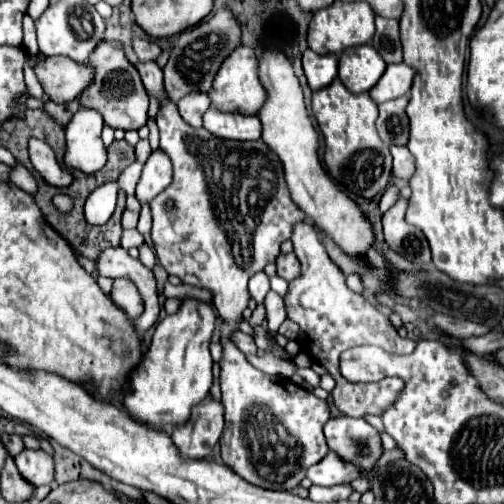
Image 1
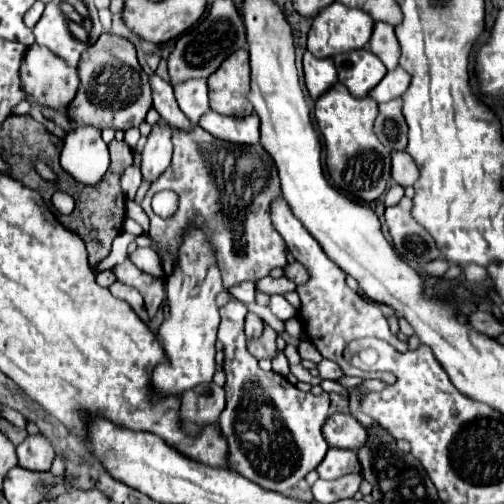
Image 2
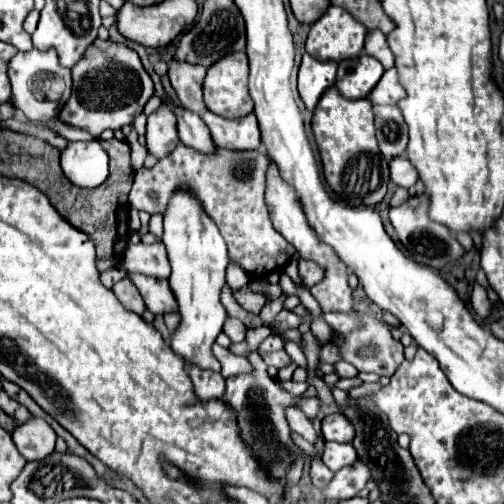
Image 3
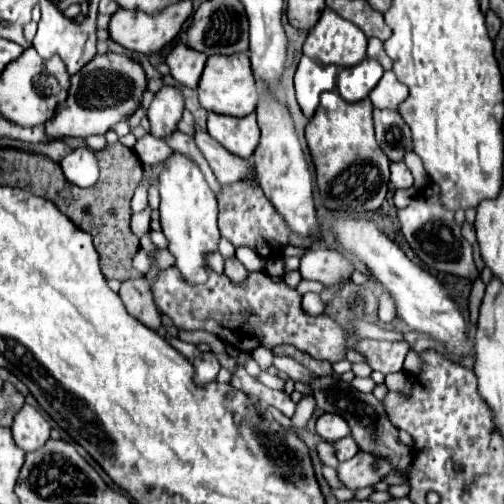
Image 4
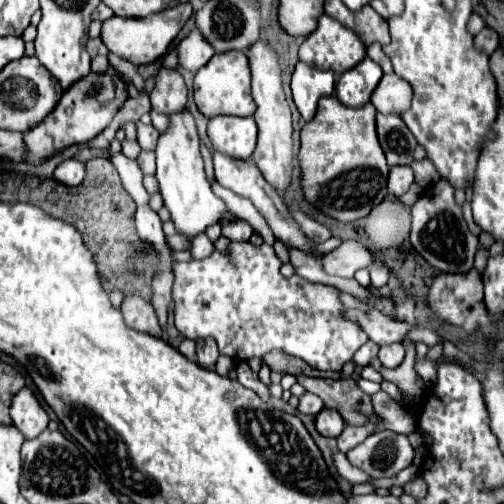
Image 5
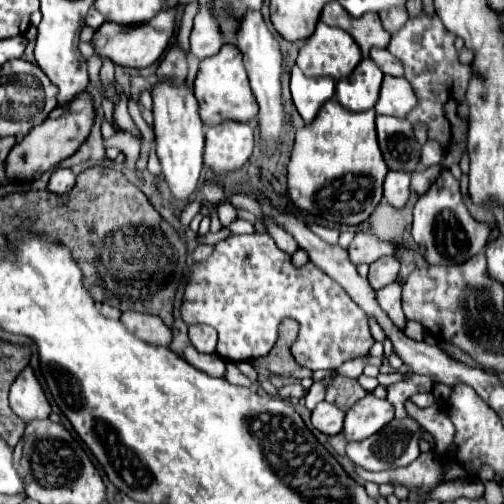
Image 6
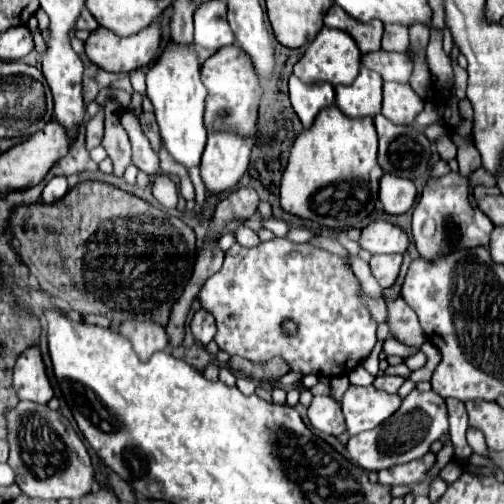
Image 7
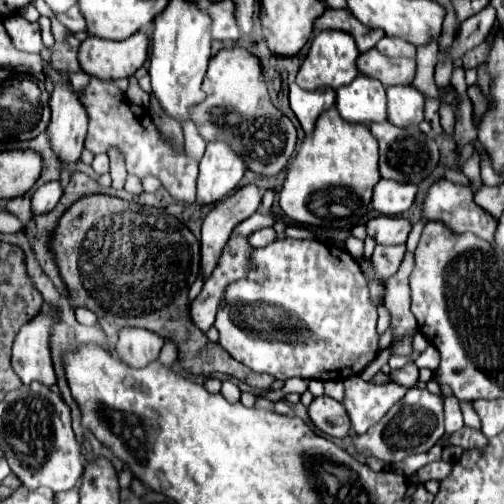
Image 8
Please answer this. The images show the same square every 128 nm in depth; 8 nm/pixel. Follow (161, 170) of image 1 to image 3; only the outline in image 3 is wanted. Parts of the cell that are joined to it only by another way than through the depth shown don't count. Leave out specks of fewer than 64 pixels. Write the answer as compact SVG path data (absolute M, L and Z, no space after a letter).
M162 104L148 116L146 128L146 146L156 158L168 156L178 144L178 130L176 130L176 116L170 104Z

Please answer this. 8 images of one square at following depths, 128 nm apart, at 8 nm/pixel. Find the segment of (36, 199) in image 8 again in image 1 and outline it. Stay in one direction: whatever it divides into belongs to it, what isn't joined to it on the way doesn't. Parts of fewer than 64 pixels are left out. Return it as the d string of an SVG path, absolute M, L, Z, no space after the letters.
M80 108L66 126L66 168L84 174L96 174L106 164L106 146L102 144L102 116L96 110Z

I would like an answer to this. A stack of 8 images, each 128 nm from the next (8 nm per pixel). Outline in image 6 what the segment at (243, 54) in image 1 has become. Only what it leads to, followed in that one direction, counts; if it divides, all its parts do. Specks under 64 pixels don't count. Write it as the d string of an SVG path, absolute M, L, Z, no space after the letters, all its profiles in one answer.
M224 44L216 56L204 58L200 62L200 70L194 80L194 92L200 102L202 122L206 126L216 126L224 120L236 120L246 124L252 118L256 118L258 104L256 104L256 98L252 96L240 50L234 44Z

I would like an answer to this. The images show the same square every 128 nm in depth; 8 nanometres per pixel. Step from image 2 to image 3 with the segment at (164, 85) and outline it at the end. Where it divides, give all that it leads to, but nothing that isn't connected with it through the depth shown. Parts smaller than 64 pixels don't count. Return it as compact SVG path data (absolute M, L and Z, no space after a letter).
M174 106L174 114L178 118L178 136L184 146L196 148L196 152L216 152L216 144L210 140L210 130L196 112Z

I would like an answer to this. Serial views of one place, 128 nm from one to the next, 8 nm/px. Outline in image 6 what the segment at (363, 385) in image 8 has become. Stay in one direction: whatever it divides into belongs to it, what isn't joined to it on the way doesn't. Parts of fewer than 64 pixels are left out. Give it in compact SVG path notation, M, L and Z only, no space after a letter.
M372 392L364 396L364 400L358 400L348 412L344 420L344 434L348 442L364 440L378 432L384 424L388 424L394 418L394 408L388 400L376 398Z

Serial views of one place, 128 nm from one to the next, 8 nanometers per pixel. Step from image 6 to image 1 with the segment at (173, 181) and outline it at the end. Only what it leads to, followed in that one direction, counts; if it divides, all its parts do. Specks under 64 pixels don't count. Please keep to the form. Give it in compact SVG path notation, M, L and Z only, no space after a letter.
M182 298L178 312L172 316L166 316L164 320L158 322L152 344L144 354L144 360L132 372L132 378L130 378L132 392L126 394L126 398L124 398L126 412L132 418L142 420L154 428L162 428L166 424L182 424L190 418L190 408L194 404L198 404L200 400L204 400L204 396L208 394L208 390L212 386L212 364L214 364L214 360L210 356L208 346L210 346L210 338L214 334L214 328L216 328L214 308L206 302L196 300L196 298Z

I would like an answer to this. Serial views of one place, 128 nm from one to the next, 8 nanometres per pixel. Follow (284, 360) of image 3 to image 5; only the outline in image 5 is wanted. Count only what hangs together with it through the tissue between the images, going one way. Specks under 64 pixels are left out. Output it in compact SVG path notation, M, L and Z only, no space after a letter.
M298 376L298 382L324 400L326 408L338 410L348 424L364 424L372 414L370 396L358 388L354 378L310 378Z

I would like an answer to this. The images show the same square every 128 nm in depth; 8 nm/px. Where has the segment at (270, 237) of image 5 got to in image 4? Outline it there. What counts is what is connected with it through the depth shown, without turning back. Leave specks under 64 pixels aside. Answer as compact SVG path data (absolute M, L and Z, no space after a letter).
M175 131L165 139L165 142L174 152L180 152L181 154L188 156L188 158L190 158L200 168L200 170L204 172L206 182L208 182L208 184L210 184L210 188L218 194L222 186L220 186L220 184L218 184L218 180L214 178L211 168L198 147L195 145L194 139L188 136L189 135L180 131Z

